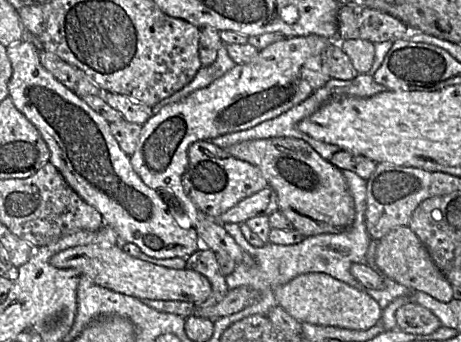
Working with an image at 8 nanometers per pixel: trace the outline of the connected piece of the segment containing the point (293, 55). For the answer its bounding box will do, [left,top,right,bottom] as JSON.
[130,34,338,267]

